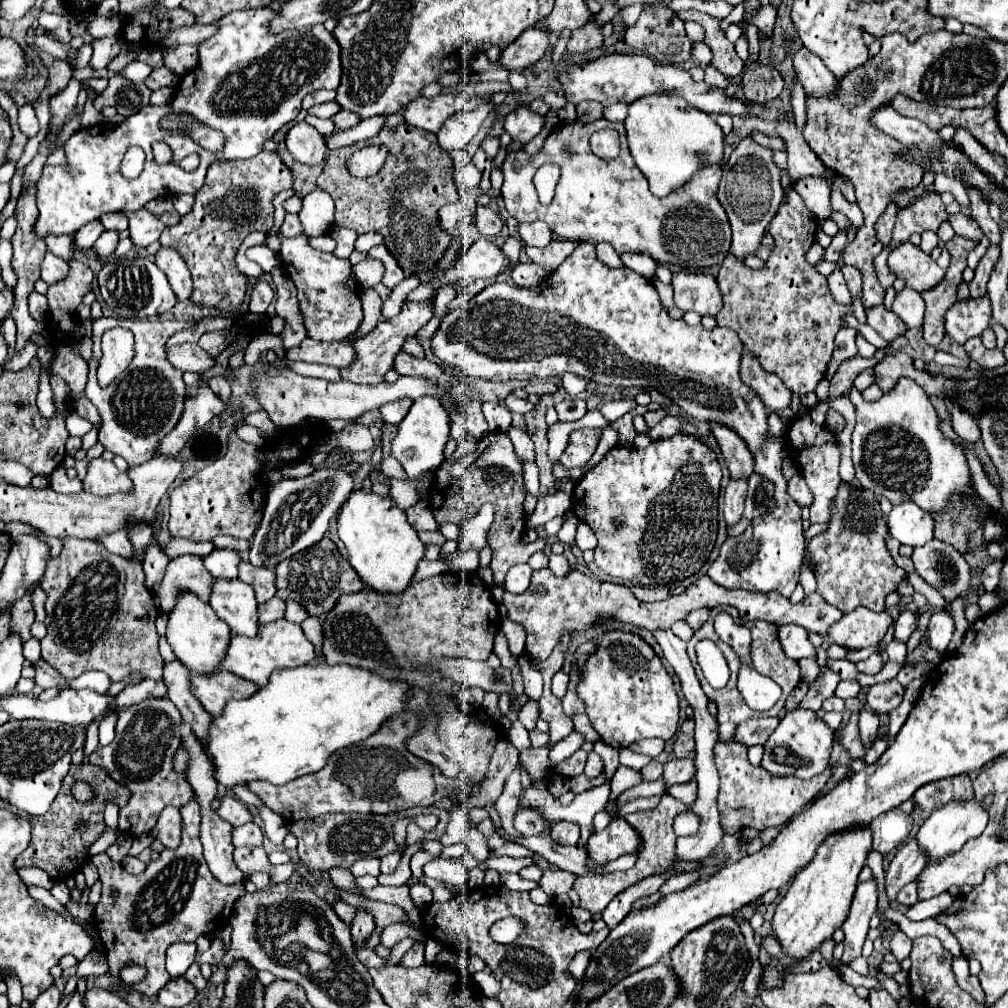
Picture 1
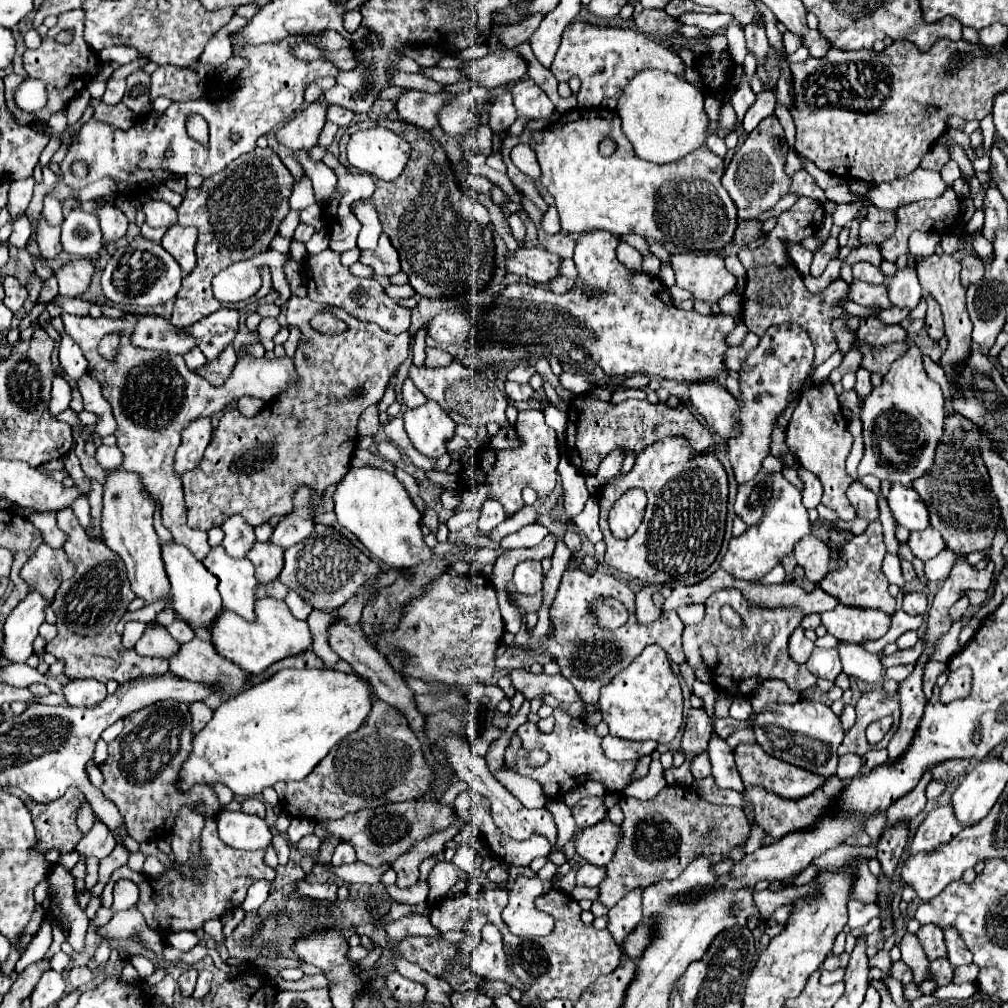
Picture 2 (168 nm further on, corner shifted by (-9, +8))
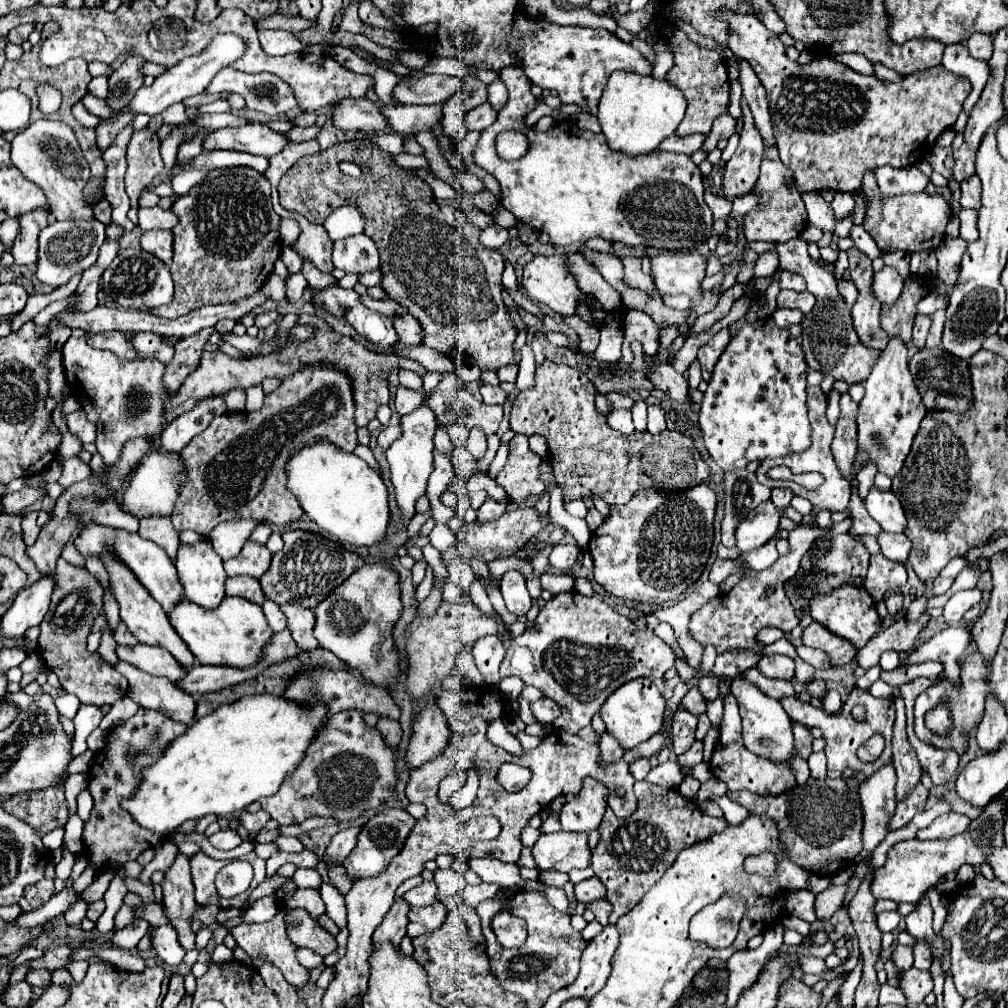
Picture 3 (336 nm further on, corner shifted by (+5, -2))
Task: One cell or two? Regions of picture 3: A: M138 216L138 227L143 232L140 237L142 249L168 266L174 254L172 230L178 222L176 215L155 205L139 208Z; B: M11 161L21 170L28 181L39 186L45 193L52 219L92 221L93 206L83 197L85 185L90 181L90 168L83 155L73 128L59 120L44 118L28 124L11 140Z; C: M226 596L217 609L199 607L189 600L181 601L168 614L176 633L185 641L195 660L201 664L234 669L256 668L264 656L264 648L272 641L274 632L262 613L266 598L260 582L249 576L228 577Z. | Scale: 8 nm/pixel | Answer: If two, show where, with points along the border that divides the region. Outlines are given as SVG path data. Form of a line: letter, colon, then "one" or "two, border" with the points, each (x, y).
A: two, border (171, 230), (149, 229), (143, 232)
B: one
C: two, border (226, 596), (241, 596), (261, 606)

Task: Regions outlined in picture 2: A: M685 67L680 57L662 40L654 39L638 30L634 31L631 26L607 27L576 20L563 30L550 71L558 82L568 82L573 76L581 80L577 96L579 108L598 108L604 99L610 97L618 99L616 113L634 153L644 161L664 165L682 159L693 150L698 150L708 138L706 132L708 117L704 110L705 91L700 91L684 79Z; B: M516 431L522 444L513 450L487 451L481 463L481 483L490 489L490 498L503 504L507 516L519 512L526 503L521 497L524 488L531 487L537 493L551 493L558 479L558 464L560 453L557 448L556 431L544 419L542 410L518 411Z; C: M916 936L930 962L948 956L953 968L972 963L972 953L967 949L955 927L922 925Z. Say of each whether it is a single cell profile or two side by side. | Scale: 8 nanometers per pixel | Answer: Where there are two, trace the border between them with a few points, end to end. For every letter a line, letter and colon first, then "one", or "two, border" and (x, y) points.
A: two, border (682, 76), (659, 68), (639, 70), (626, 83), (618, 98)
B: one
C: two, border (942, 927), (943, 942), (947, 955)

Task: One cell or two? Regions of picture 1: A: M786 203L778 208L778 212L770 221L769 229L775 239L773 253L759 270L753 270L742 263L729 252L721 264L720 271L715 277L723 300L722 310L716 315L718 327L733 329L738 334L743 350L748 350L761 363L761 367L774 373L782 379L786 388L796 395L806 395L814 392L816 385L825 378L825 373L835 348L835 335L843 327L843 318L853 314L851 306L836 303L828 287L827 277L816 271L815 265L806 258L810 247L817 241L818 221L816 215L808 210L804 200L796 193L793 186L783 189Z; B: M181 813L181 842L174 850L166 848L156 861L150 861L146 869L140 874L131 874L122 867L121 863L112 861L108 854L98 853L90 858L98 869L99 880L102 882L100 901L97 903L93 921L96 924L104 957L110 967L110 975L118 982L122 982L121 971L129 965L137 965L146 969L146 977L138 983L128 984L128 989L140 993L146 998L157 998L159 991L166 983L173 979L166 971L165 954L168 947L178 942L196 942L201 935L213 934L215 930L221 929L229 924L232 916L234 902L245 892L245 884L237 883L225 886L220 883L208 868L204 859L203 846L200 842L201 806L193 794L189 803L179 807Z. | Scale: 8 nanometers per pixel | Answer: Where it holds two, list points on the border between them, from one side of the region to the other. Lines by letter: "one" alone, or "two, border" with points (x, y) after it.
A: one
B: one

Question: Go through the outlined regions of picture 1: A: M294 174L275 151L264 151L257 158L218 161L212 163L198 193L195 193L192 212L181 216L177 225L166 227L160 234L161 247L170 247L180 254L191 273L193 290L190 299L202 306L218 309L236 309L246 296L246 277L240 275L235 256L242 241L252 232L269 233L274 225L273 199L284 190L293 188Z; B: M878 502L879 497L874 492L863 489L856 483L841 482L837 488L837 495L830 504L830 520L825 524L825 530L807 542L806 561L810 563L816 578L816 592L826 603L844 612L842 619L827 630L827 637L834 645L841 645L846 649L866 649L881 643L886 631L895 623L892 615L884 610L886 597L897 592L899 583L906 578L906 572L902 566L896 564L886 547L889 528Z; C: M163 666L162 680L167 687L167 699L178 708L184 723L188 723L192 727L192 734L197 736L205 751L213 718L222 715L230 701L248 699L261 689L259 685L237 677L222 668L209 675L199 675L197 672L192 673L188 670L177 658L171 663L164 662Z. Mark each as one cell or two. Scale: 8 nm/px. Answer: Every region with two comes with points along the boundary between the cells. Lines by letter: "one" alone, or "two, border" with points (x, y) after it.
A: one
B: two, border (885, 610), (874, 611), (860, 605), (844, 614)
C: two, border (192, 673), (190, 675), (190, 692), (213, 717)

